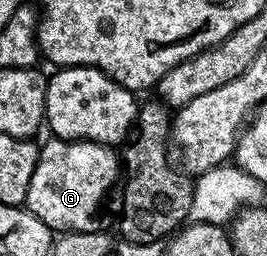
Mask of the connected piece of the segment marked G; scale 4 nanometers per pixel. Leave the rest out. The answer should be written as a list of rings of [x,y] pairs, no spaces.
[[[49,138],[45,145],[40,145],[24,207],[57,234],[98,231],[97,207],[109,187],[119,180],[119,156],[113,152],[116,151],[110,145],[90,140]]]

